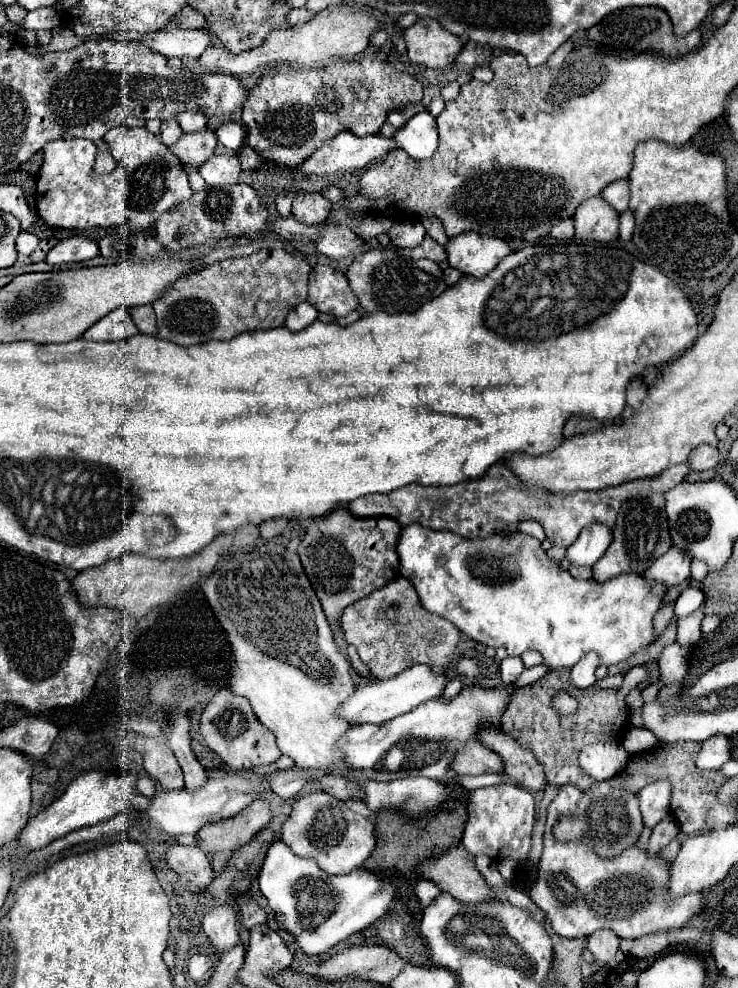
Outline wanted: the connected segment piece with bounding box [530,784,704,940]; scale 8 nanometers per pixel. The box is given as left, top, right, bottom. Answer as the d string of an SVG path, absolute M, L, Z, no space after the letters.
M568 784L568 786L560 788L558 796L548 806L544 852L542 852L540 862L538 862L538 880L536 880L534 888L530 890L530 898L534 900L534 904L540 910L546 912L546 916L550 918L552 930L558 936L562 936L562 938L586 938L586 936L594 934L596 930L600 930L600 928L608 928L608 930L616 932L618 938L638 940L642 936L656 934L656 932L680 930L680 928L686 926L686 922L690 922L694 916L698 916L702 912L702 906L704 906L704 894L702 892L692 892L686 898L670 900L670 892L668 892L670 866L660 854L656 854L652 858L646 850L640 850L640 848L632 846L624 854L620 854L620 856L616 856L612 860L604 860L604 858L600 858L596 854L586 854L586 850L582 850L584 844L556 842L554 836L552 836L552 824L556 822L558 816L572 814L574 806L578 804L580 798L582 798L582 790Z

